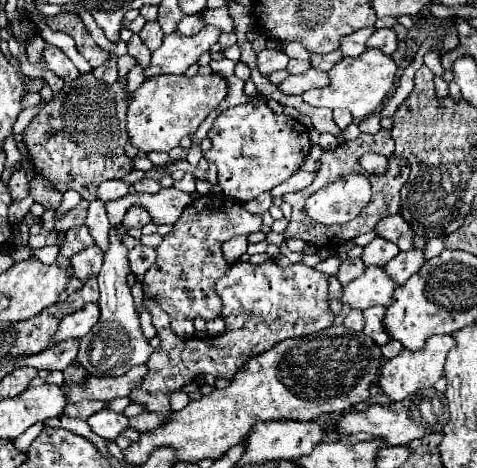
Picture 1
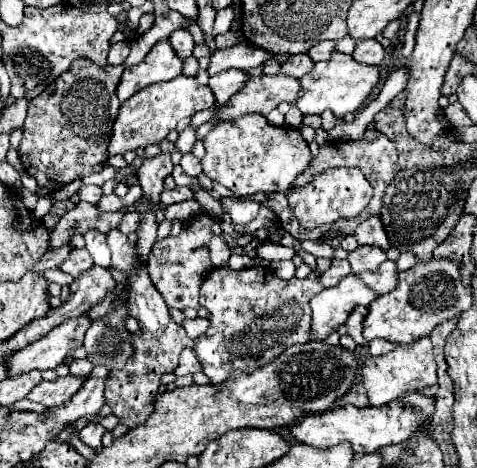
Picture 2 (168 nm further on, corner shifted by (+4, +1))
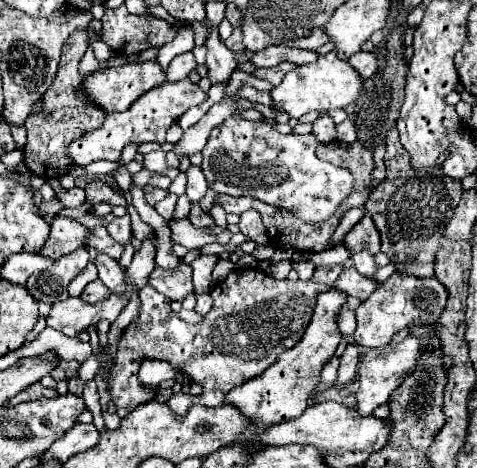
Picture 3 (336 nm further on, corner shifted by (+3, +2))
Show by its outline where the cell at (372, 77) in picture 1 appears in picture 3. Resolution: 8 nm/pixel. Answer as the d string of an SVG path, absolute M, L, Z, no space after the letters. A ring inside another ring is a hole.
M329 52L325 56L319 56L317 62L297 66L291 70L285 80L271 90L271 98L275 100L275 106L283 112L287 112L291 118L301 118L303 114L315 110L315 112L329 112L335 108L345 108L347 104L353 104L359 100L363 88L363 80L353 70L353 66L347 64L347 60L339 60L335 52Z

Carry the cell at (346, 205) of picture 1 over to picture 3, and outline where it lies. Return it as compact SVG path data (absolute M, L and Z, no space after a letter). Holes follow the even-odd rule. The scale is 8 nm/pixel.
M239 116L213 128L207 146L203 148L201 170L213 192L251 196L281 206L309 224L333 216L337 206L353 192L353 174L349 170L315 156L313 134L279 134L265 122L253 122Z

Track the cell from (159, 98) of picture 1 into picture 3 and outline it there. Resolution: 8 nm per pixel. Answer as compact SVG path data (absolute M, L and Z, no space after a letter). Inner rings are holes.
M191 80L181 82L165 82L161 88L153 88L153 92L145 92L141 100L135 100L129 110L125 112L111 112L105 118L105 124L93 132L87 132L79 140L75 140L69 146L69 156L77 166L85 166L93 160L121 160L121 150L127 144L139 144L139 142L165 142L165 132L171 124L177 122L179 116L183 116L191 106L199 106L207 100L207 94L199 88L199 84L193 84Z

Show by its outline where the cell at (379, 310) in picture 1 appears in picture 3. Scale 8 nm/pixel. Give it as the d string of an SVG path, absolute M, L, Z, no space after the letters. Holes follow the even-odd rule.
M349 296L349 300L343 304L343 308L341 308L339 316L337 316L339 330L341 330L341 334L347 336L347 338L351 338L353 332L355 332L355 324L357 324L357 320L355 320L355 308L357 308L359 304L361 304L361 300Z

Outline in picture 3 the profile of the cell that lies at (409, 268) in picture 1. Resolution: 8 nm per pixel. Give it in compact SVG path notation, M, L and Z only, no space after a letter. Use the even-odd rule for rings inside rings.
M345 268L335 284L337 290L341 290L349 296L357 296L359 300L367 300L371 296L371 292L377 290L377 286L379 286L379 282L375 278L365 278L355 268Z

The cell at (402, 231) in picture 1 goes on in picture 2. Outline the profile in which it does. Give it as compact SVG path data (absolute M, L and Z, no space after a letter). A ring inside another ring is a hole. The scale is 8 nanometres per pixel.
M370 217L368 221L360 223L354 231L354 237L358 239L358 245L378 245L380 249L388 249L390 241L388 235L380 223L380 217Z

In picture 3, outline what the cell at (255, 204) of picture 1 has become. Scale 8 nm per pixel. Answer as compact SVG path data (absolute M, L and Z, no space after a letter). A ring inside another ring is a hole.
M247 210L247 212L243 212L243 214L241 214L239 228L241 228L241 232L243 232L249 240L253 240L253 242L257 242L257 244L269 242L269 236L267 236L265 226L263 226L263 220L261 220L261 214L259 214L257 210Z

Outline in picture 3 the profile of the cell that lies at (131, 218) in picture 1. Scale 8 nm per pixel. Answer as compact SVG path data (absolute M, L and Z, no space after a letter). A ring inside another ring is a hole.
M129 214L121 216L121 218L115 218L109 226L107 226L107 232L119 242L119 244L127 244L129 238L131 238L131 218Z

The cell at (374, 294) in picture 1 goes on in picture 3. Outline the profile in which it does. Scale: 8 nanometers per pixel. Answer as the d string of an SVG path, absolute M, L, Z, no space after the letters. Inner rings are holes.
M329 288L327 292L321 292L317 296L317 306L315 306L313 318L311 318L301 342L297 346L289 348L289 352L281 354L279 360L275 364L271 364L271 368L265 370L261 376L233 388L227 394L227 402L233 402L233 406L237 406L243 414L247 414L259 428L273 426L273 424L301 416L301 412L305 412L305 408L307 408L307 400L311 398L311 394L319 382L323 364L335 354L337 344L341 342L341 332L337 328L337 314L339 314L341 306L345 304L345 300L347 300L347 294L337 288Z

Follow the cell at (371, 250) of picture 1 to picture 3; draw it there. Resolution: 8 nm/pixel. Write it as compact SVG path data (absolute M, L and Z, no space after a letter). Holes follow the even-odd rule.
M361 250L361 252L353 254L353 262L355 262L355 268L357 268L357 272L359 272L359 274L363 274L363 276L367 276L367 278L371 278L371 276L377 272L375 256L373 256L371 252L365 252L365 250Z

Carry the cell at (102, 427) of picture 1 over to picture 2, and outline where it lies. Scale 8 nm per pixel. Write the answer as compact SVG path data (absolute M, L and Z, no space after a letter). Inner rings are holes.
M88 423L80 433L80 441L92 449L100 449L102 447L102 435L104 435L104 427L100 423Z

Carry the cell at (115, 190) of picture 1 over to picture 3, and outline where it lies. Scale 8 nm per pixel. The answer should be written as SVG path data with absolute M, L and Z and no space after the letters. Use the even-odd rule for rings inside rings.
M47 180L47 182L55 188L55 194L57 194L57 198L63 202L63 206L73 208L73 206L81 206L81 204L85 202L85 190L83 190L83 188L75 186L75 188L63 192L61 186L59 186L59 180Z

